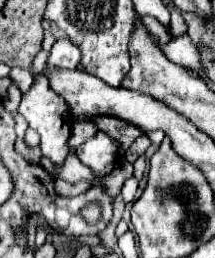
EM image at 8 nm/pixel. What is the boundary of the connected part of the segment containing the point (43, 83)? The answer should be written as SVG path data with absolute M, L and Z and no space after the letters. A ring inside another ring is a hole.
M39 74L33 82L33 88L23 96L23 102L19 106L19 114L23 114L23 118L29 124L29 128L35 130L41 136L41 152L45 158L49 158L53 162L53 166L63 166L67 154L69 154L69 146L67 146L67 140L69 140L69 134L71 134L71 112L69 112L69 106L63 102L63 98L59 98L51 86L47 86L47 78L43 78L43 74Z

